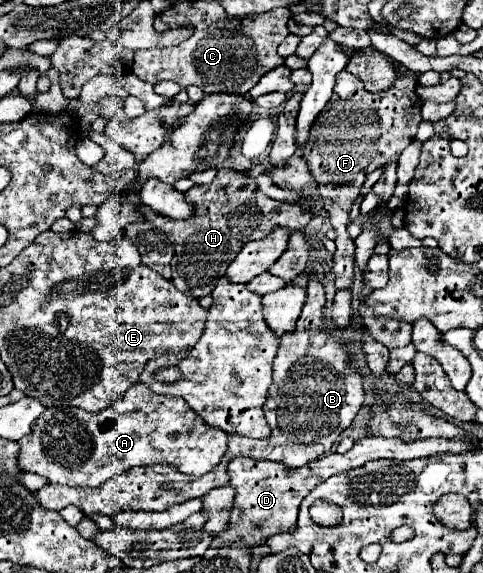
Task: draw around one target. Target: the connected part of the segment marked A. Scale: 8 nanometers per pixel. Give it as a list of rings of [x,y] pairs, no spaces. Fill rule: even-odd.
[[[134,384],[118,402],[100,412],[80,408],[46,408],[32,432],[20,442],[18,466],[40,474],[52,484],[100,486],[112,476],[134,466],[168,462],[184,474],[202,476],[216,468],[228,448],[228,436],[208,426],[178,396],[152,392],[146,384]]]

